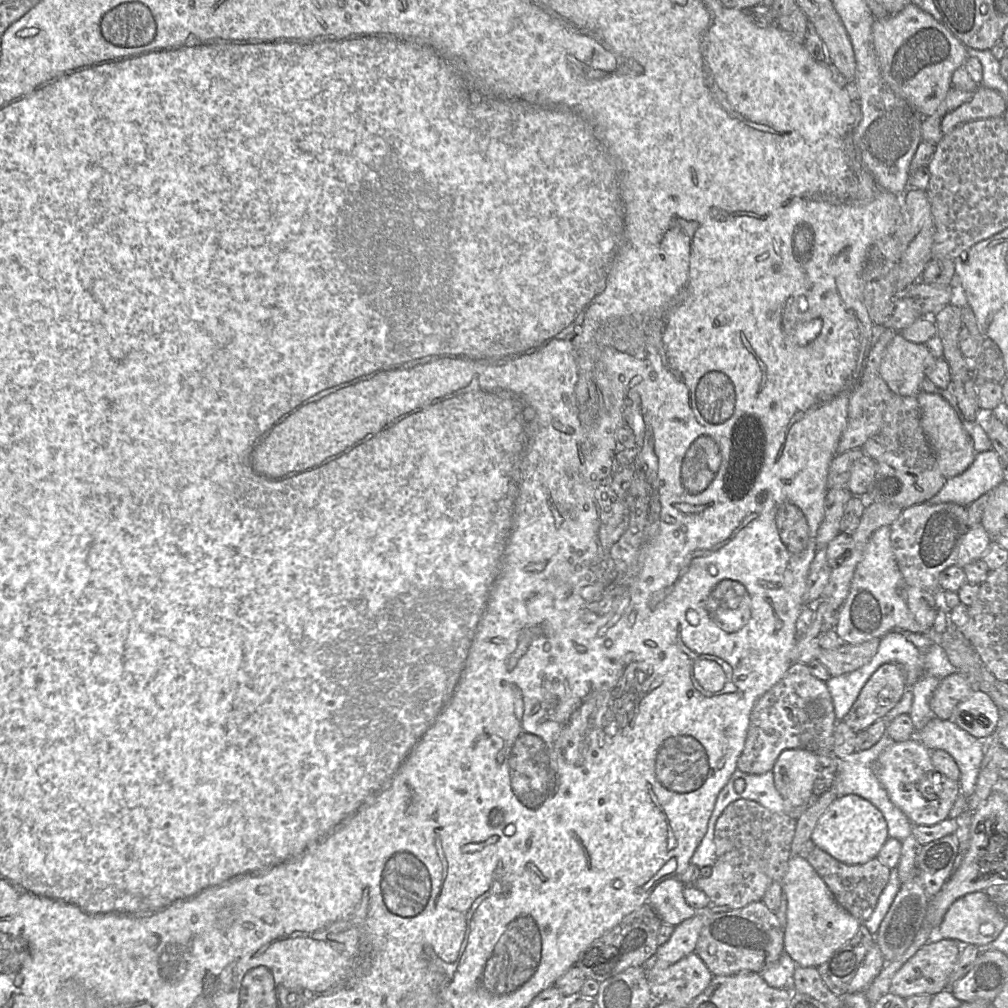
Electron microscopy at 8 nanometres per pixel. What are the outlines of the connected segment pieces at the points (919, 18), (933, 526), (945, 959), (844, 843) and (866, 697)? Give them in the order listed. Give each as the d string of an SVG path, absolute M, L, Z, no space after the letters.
M914 4L906 5L896 14L876 19L872 25L872 36L883 80L896 95L905 99L923 118L934 114L952 86L954 71L964 66L970 57L967 47L944 24Z
M920 503L903 509L899 517L890 525L892 550L906 586L918 587L933 595L942 590L939 585L939 576L946 568L957 563L961 540L969 529L966 507L955 503Z
M932 937L894 975L889 992L904 999L914 995L936 995L948 987L949 977L958 961L962 945L953 939Z
M856 794L837 797L820 816L811 835L815 846L846 864L863 864L877 857L887 839L888 826L881 811Z
M896 663L881 665L869 678L843 718L856 733L884 718L907 689L903 669Z

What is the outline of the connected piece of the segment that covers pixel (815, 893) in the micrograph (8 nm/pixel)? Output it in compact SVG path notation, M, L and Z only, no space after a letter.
M799 855L790 857L781 887L787 899L784 951L797 966L818 967L823 964L850 941L863 924L836 902L826 883L806 858Z

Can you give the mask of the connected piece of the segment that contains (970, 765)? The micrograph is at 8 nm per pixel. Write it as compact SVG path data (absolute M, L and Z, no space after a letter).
M934 716L920 731L915 732L930 751L942 749L955 760L960 771L960 791L965 797L973 794L984 757L983 741L949 720Z

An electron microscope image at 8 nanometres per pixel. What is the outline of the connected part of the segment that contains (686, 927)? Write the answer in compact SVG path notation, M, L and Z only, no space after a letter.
M711 907L696 910L696 914L674 927L669 940L658 946L655 958L666 963L676 963L695 951L700 931L705 923L705 916L713 914Z

